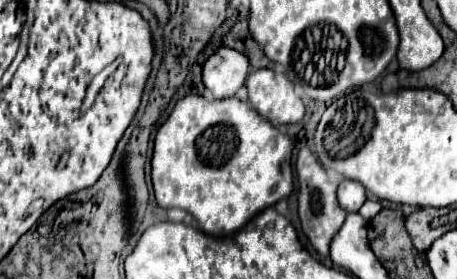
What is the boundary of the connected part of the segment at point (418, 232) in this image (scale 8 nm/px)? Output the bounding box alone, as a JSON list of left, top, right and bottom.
[405,208,435,250]

